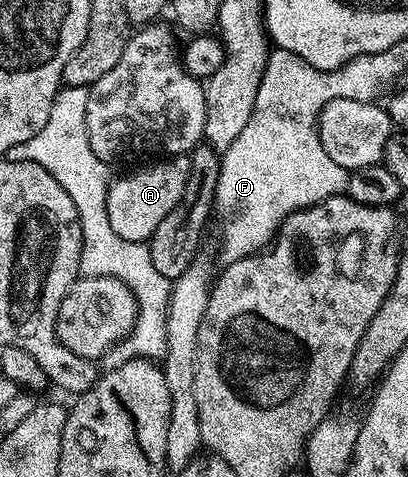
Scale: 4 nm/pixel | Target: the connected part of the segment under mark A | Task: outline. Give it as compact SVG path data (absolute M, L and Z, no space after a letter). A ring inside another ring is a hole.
M187 156L165 158L147 165L150 166L118 180L115 178L108 186L106 215L110 219L110 227L114 227L122 239L148 243L162 219L174 211L183 197L190 169Z

